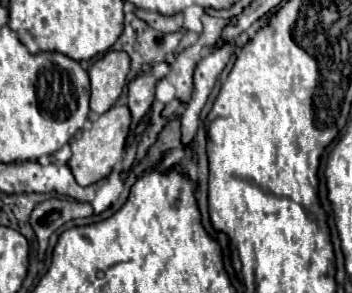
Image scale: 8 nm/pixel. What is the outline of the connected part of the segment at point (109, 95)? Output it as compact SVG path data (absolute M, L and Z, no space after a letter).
M114 49L104 53L100 59L96 59L90 65L88 69L92 83L90 109L96 115L106 113L120 97L128 69L130 69L130 57L124 51L114 51Z

